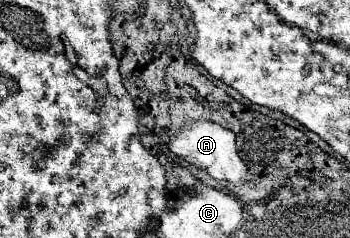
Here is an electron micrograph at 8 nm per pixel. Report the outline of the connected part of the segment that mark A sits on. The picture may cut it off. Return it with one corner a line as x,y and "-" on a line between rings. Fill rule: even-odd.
195,121
191,127
187,127
181,135
175,135
169,139
169,147
175,155
185,157
187,161
191,161
191,165
207,171
213,179
217,181
227,181
227,183
243,183
243,181
253,181
255,175
245,167
245,163
241,161
239,153
237,153
237,145
235,145
235,133
215,125
211,121

